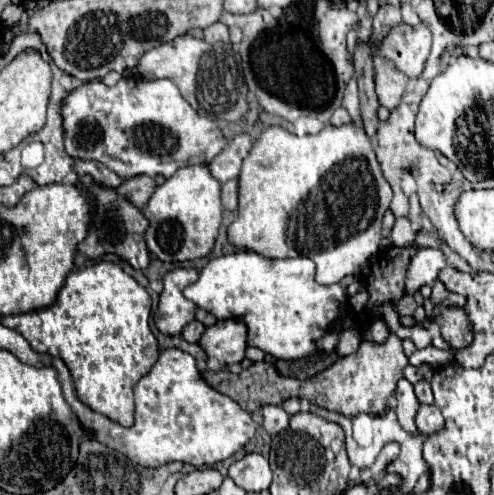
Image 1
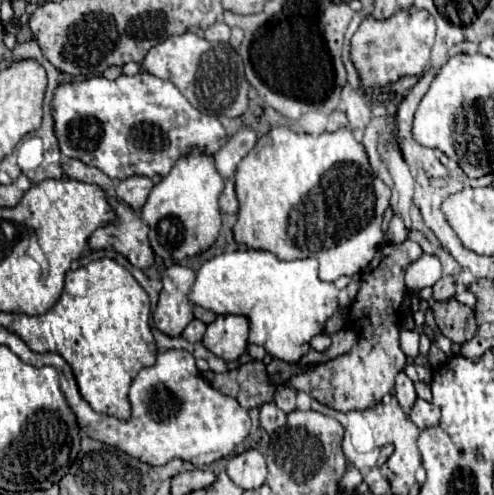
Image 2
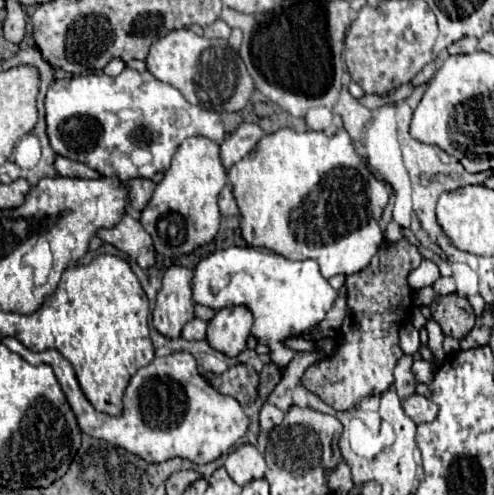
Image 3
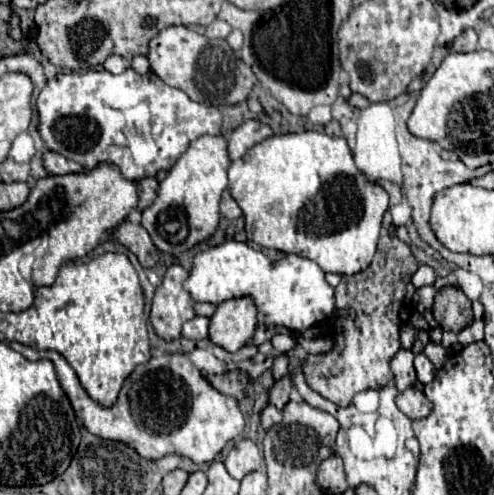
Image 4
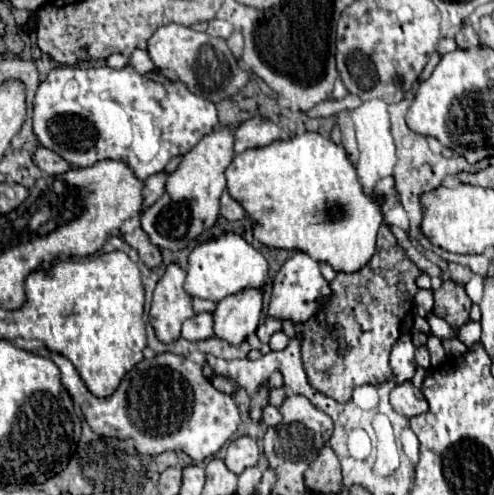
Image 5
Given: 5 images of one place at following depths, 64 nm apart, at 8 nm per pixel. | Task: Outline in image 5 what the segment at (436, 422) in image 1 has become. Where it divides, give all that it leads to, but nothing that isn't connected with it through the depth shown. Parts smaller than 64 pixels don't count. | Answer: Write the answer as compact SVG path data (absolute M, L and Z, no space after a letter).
M410 380L394 386L394 390L390 392L390 404L398 414L406 418L424 414L428 410L428 402L424 400L424 394Z

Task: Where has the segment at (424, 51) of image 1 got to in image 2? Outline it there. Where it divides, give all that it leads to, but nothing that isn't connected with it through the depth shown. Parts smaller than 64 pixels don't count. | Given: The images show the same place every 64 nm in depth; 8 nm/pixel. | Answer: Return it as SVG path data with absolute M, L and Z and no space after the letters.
M410 6L398 8L390 18L376 20L372 14L364 16L350 40L350 60L366 88L376 90L376 82L394 84L402 76L424 74L430 62L430 48L436 38L434 16L428 10Z

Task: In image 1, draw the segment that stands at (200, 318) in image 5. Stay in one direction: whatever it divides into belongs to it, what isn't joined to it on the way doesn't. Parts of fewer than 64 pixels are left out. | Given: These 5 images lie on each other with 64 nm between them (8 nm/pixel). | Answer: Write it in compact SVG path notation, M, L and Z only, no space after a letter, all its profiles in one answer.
M194 320L194 322L190 322L190 324L182 330L182 338L184 338L186 342L198 342L200 336L204 334L204 330L206 330L206 326L204 326L202 322Z

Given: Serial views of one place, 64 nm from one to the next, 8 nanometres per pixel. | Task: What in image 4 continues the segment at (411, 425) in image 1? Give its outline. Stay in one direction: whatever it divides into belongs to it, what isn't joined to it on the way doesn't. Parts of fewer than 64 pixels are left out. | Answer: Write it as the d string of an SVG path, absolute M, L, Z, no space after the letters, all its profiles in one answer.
M400 348L400 352L396 352L396 356L390 362L390 368L394 372L394 382L400 392L416 382L416 370L414 370L412 360L414 360L412 350Z

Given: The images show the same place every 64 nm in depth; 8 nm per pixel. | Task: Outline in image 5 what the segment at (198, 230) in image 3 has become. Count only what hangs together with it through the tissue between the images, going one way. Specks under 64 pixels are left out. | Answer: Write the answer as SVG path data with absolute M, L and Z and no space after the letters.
M218 128L206 134L180 162L180 166L172 172L166 184L166 192L156 204L142 212L142 230L148 234L150 242L166 248L166 250L184 250L196 236L204 230L212 228L218 210L220 196L226 188L224 170L230 166L234 158L234 130Z

